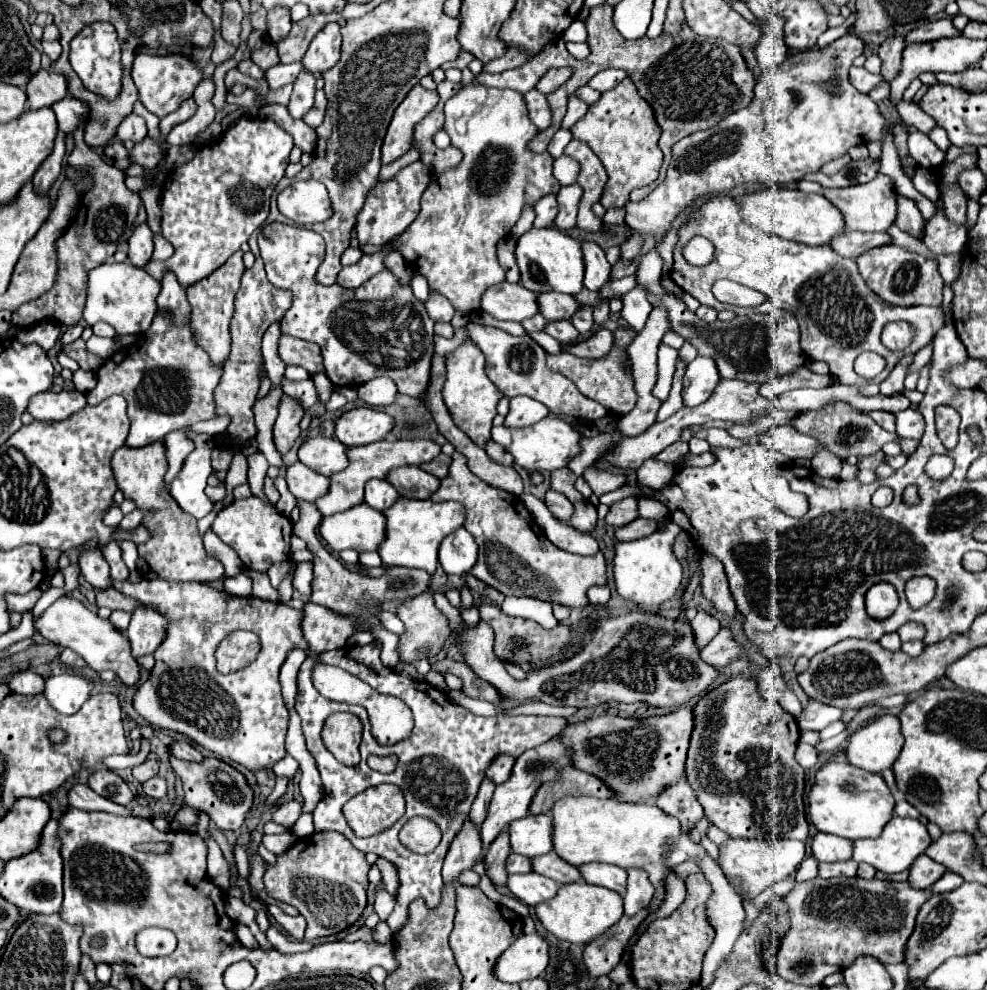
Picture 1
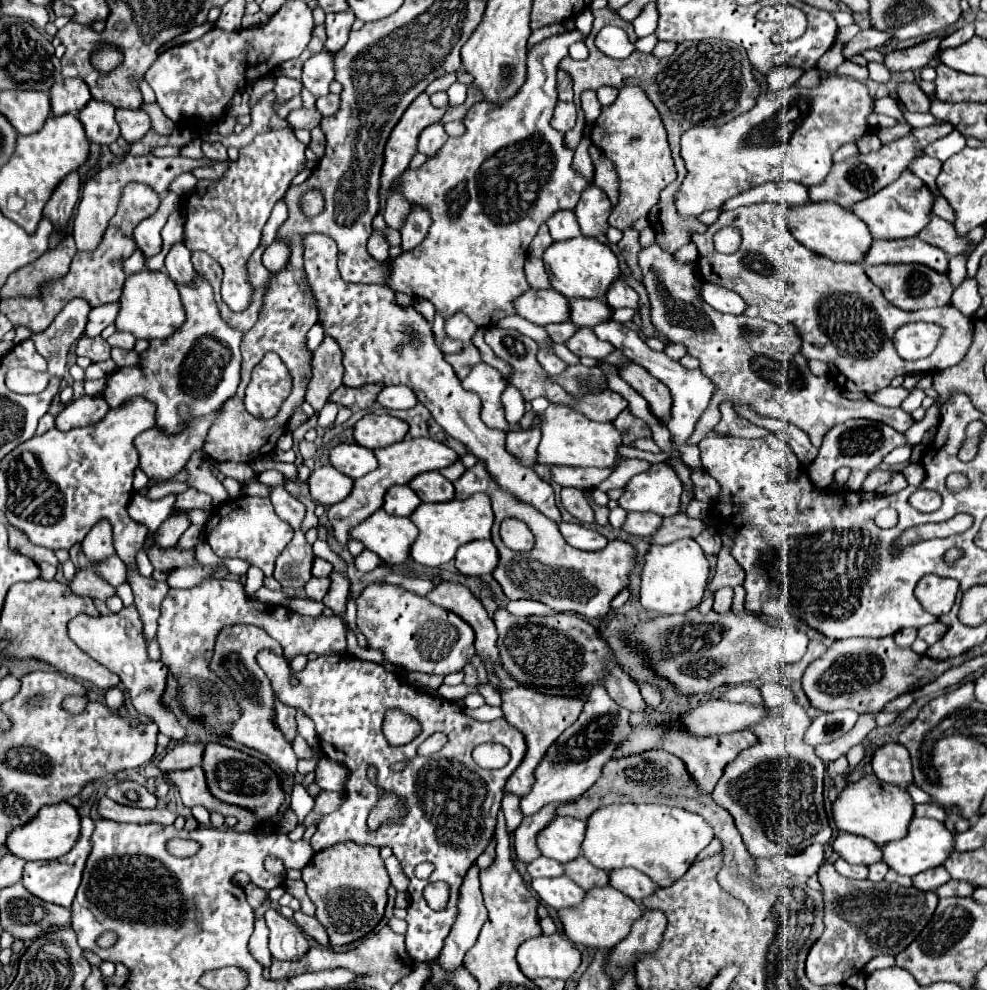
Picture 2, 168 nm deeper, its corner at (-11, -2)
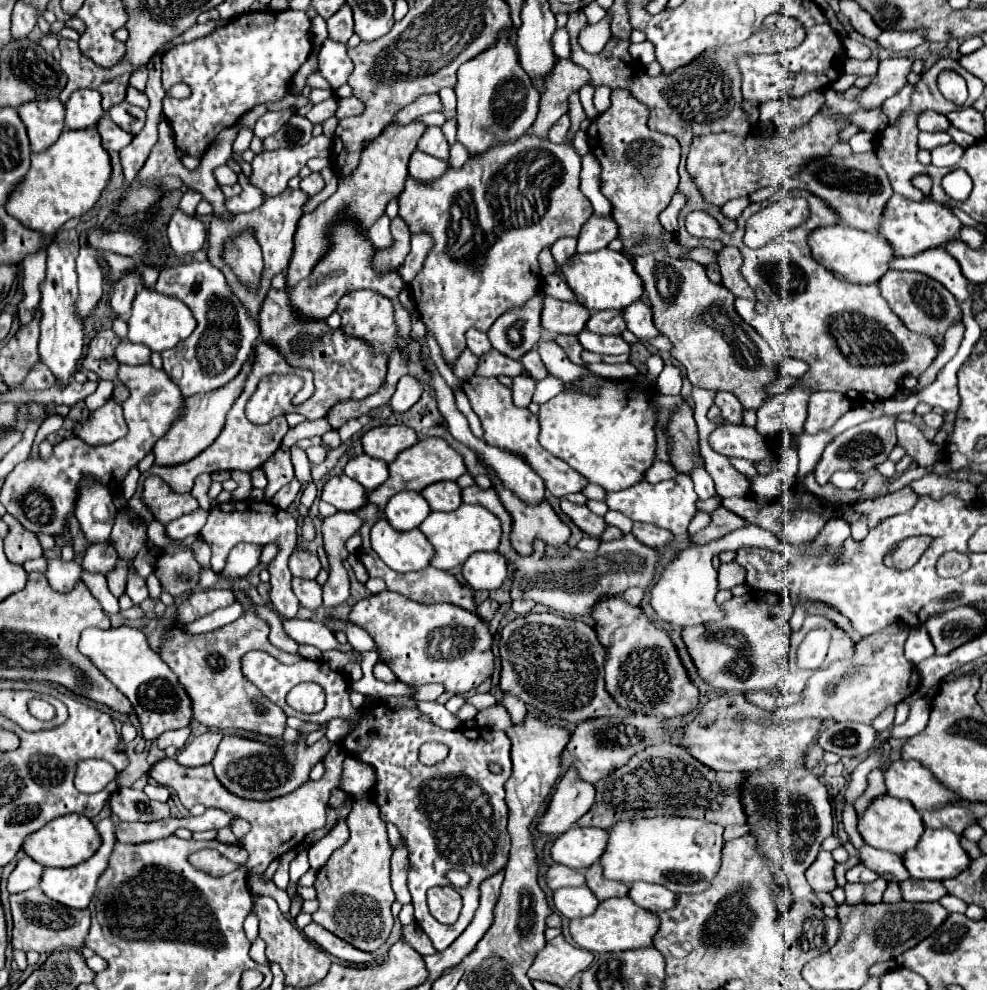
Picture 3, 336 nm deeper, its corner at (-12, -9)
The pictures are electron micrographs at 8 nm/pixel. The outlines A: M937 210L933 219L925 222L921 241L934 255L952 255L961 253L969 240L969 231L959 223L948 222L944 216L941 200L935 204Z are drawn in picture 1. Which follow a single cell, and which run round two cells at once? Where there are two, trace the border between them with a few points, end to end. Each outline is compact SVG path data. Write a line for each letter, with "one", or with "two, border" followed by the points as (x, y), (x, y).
A: one

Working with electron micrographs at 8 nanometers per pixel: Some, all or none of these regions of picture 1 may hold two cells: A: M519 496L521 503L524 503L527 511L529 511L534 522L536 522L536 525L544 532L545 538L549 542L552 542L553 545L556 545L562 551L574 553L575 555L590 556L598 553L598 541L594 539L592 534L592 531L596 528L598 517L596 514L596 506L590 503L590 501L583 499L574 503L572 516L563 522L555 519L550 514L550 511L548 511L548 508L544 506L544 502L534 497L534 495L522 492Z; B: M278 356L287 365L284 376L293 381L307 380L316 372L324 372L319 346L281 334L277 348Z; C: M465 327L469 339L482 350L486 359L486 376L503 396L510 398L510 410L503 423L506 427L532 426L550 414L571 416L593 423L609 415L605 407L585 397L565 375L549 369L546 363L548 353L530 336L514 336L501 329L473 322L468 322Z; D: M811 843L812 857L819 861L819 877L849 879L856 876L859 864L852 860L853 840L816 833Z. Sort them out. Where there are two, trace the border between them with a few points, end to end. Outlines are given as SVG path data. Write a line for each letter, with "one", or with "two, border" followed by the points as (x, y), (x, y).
A: two, border (564, 524), (581, 533), (591, 534)
B: two, border (287, 366), (290, 364), (299, 365), (310, 375)
C: two, border (510, 398), (517, 395), (527, 395), (535, 400), (539, 400), (551, 413)
D: two, border (851, 858), (832, 862), (819, 862)

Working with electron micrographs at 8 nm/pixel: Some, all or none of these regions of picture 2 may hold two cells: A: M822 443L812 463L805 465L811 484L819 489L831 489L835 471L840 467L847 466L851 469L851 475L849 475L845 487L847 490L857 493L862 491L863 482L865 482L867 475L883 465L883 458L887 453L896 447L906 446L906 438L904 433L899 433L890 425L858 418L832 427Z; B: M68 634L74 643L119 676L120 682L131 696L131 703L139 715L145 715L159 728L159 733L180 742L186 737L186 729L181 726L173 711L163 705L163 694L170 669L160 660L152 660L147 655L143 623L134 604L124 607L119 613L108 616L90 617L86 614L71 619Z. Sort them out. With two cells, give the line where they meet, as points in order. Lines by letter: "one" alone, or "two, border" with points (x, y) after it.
A: one
B: one

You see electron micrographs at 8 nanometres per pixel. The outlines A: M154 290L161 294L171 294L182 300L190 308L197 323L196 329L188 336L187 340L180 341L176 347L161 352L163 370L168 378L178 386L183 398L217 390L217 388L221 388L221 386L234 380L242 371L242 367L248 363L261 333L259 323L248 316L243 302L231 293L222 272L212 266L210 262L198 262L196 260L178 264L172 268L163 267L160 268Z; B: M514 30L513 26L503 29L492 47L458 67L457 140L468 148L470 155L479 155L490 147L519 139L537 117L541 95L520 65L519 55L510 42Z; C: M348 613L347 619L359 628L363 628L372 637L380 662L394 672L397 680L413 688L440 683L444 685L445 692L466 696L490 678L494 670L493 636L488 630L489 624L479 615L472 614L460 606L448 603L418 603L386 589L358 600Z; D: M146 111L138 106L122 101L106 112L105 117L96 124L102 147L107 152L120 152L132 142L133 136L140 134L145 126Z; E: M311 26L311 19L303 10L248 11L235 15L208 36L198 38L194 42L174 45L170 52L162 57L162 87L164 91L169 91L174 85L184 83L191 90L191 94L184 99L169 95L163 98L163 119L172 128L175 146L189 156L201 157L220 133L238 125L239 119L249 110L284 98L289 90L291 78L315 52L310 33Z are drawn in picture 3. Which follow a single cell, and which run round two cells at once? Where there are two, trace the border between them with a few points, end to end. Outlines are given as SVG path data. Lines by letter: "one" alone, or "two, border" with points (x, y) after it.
A: one
B: one
C: one
D: two, border (106, 115), (120, 126), (133, 135)
E: one

